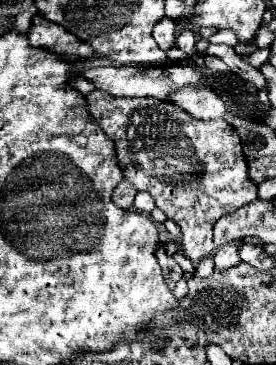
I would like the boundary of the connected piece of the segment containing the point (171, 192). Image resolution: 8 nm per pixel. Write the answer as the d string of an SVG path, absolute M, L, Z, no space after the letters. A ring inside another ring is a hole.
M93 90L91 94L85 96L87 104L89 104L89 114L101 124L101 128L105 130L105 134L115 140L117 150L119 150L119 166L125 174L125 180L129 184L133 184L139 192L149 192L157 204L157 208L161 208L165 212L165 216L169 220L173 220L175 224L179 224L181 228L181 244L183 244L183 254L193 262L199 264L205 256L209 256L213 252L213 224L227 212L235 212L237 208L253 202L257 198L257 186L251 182L249 174L247 174L247 160L243 156L241 150L241 142L239 142L239 154L233 154L227 160L221 160L221 146L217 146L217 140L239 140L239 134L227 124L223 122L223 130L217 124L215 132L211 136L209 142L209 124L195 120L193 124L199 124L199 132L191 132L191 114L183 112L179 106L165 102L165 100L155 100L155 98L115 98L103 90ZM201 156L217 156L215 160L205 162ZM191 166L215 166L211 168L211 172L207 170L199 170L191 174Z

